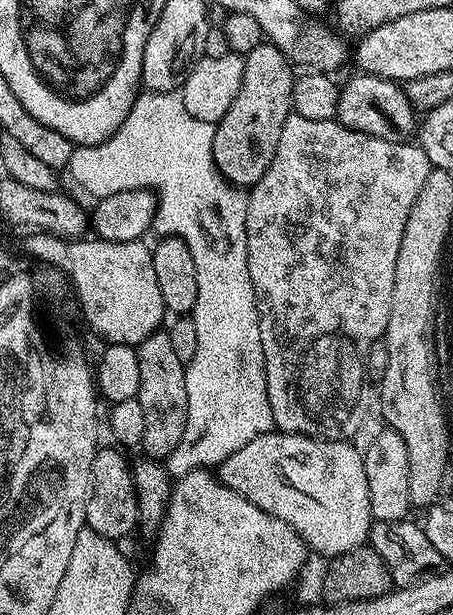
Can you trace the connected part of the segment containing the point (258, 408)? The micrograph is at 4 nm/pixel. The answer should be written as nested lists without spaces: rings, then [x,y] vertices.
[[[178,90],[143,93],[136,98],[129,117],[125,117],[125,121],[119,126],[117,133],[113,133],[113,137],[109,137],[104,143],[99,143],[98,145],[89,145],[88,147],[76,146],[72,150],[71,160],[66,165],[66,170],[68,172],[71,171],[72,181],[81,190],[95,195],[94,198],[96,200],[104,199],[113,193],[121,193],[122,191],[137,191],[140,189],[154,191],[157,200],[155,205],[155,221],[153,224],[154,230],[156,232],[159,230],[160,232],[158,234],[163,237],[176,235],[178,239],[183,239],[185,245],[189,247],[189,253],[193,253],[193,265],[195,266],[195,276],[197,277],[197,301],[189,318],[193,325],[196,326],[197,351],[193,354],[192,359],[185,364],[185,393],[189,401],[189,413],[185,421],[185,433],[181,433],[181,441],[177,441],[177,447],[173,449],[173,453],[167,455],[165,460],[167,474],[172,477],[182,477],[194,471],[218,468],[219,464],[225,461],[225,457],[237,453],[237,449],[241,449],[244,445],[249,445],[249,441],[253,441],[253,437],[267,435],[275,427],[273,409],[269,409],[269,401],[267,400],[267,378],[265,377],[263,350],[261,349],[259,310],[257,309],[257,301],[255,300],[253,281],[249,277],[247,230],[245,229],[245,221],[247,220],[247,195],[240,188],[232,187],[216,169],[215,162],[213,161],[213,153],[211,152],[212,130],[211,123],[197,121],[193,117],[189,117],[189,113],[183,104],[183,96]]]

